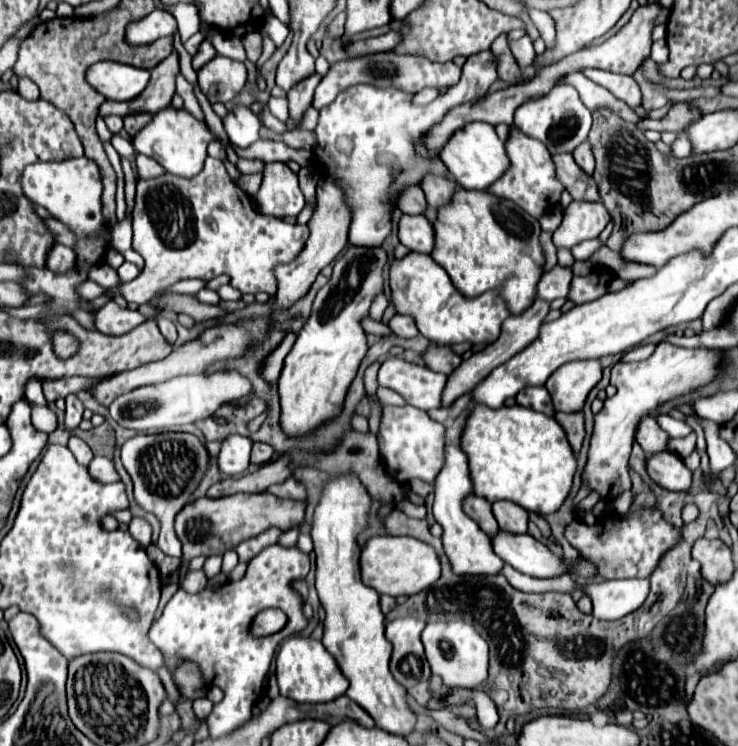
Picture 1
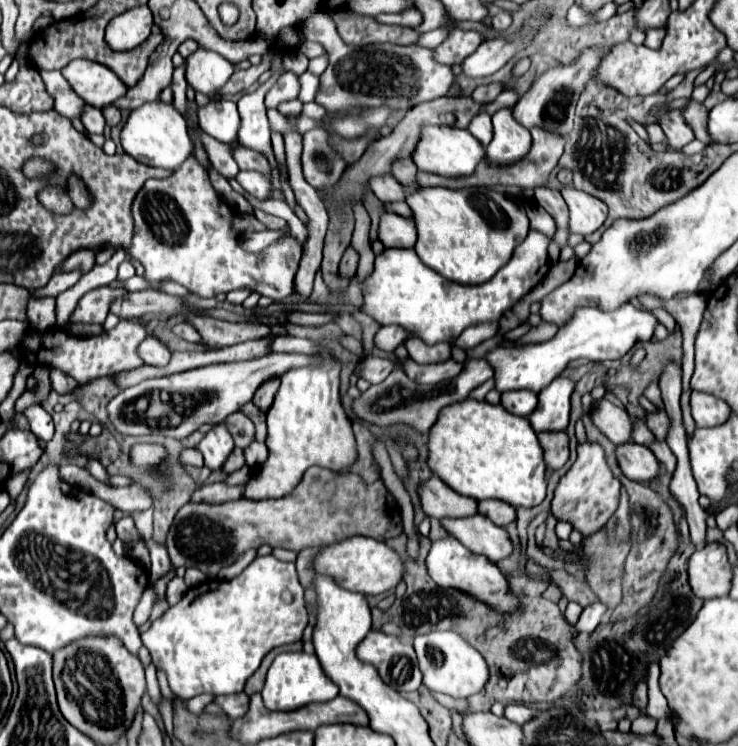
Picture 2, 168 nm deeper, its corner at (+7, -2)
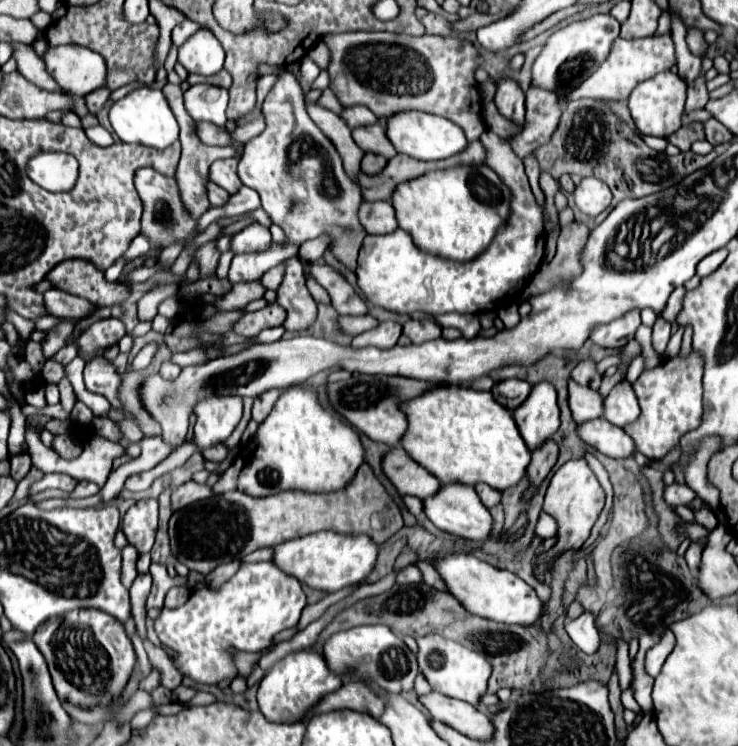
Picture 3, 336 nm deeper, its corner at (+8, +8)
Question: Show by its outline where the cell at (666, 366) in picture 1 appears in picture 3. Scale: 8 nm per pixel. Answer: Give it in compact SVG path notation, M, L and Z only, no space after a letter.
M576 458L576 460L568 460L566 464L562 464L552 480L550 480L550 486L546 490L546 498L544 498L544 512L550 514L556 524L558 524L558 530L556 530L556 544L534 558L532 562L532 574L538 582L544 582L544 574L552 568L550 562L554 556L566 552L566 550L578 550L582 548L582 544L588 540L590 536L590 530L594 526L594 522L598 520L602 508L604 508L604 502L606 502L606 494L598 482L598 478L594 476L594 472L590 470L590 466L586 464L584 458Z

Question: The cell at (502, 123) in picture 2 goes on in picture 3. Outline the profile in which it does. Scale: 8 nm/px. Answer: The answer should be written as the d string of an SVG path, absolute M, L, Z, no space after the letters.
M500 78L496 82L494 102L502 116L506 116L518 124L524 122L524 92L516 80Z

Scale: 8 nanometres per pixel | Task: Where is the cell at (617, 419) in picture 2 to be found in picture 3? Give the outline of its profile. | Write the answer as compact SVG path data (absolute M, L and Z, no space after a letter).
M568 380L568 406L576 424L600 418L602 402L604 400L598 392L592 392L590 388L580 386L574 380Z

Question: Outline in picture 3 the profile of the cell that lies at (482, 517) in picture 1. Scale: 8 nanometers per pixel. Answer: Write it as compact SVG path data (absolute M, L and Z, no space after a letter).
M400 446L392 448L382 458L382 472L400 494L412 494L420 500L436 494L440 488L440 482L426 468L410 460Z

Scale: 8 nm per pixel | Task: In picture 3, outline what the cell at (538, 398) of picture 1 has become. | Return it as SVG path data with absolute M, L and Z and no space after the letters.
M502 380L492 386L492 396L508 410L516 410L530 394L532 386L526 380Z

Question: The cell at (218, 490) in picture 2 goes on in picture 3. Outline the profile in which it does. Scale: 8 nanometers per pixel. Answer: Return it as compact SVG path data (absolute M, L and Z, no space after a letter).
M186 482L182 486L178 486L174 492L172 492L172 512L188 506L188 504L194 504L198 500L204 500L204 498L210 498L212 496L212 488L206 486L206 484L196 484L196 482Z

